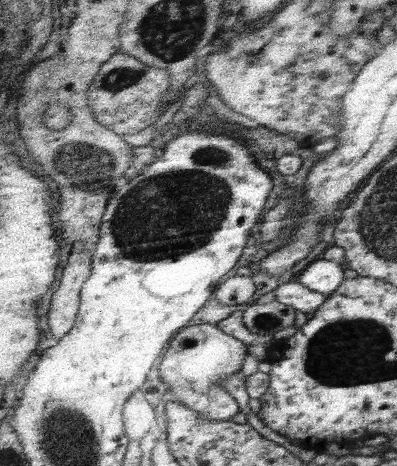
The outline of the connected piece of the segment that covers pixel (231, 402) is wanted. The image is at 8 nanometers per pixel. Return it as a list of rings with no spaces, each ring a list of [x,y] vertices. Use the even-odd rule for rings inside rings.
[[[197,324],[184,327],[167,347],[167,351],[158,367],[158,376],[166,385],[166,401],[180,401],[191,409],[196,409],[200,416],[208,420],[231,421],[240,412],[240,403],[228,394],[221,386],[224,377],[236,374],[242,370],[242,362],[248,354],[248,347],[244,342],[226,334],[218,325]]]

